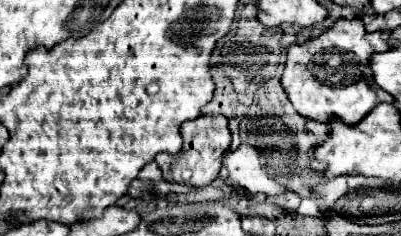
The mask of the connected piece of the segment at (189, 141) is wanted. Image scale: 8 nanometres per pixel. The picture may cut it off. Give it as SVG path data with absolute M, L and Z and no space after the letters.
M202 114L194 120L186 120L180 126L180 134L184 140L184 146L180 154L170 155L159 153L155 157L155 162L162 168L164 180L168 182L180 182L188 186L208 186L216 180L220 166L222 166L222 154L230 146L230 130L228 130L228 120L222 114Z

